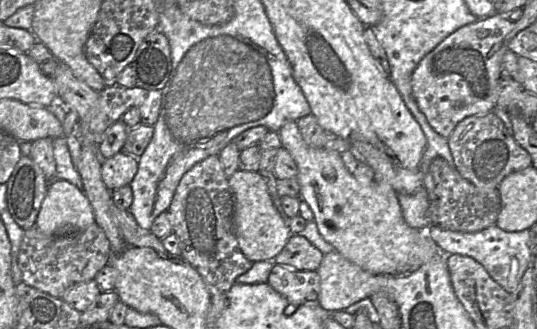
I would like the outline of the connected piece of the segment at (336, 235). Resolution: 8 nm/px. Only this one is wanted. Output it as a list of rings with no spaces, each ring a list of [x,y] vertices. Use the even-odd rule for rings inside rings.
[[[297,121],[285,123],[278,134],[282,147],[290,153],[297,165],[300,198],[311,208],[319,233],[346,259],[374,275],[408,275],[443,253],[429,236],[429,228],[415,229],[406,223],[398,194],[389,184],[375,181],[369,185],[359,183],[345,167],[340,153],[307,145]]]

